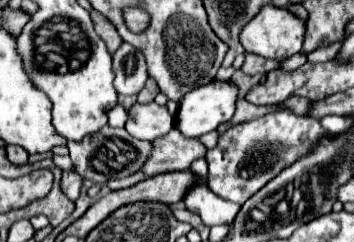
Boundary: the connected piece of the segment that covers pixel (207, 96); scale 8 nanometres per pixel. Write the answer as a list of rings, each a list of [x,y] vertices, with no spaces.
[[[210,82],[198,86],[180,98],[176,124],[184,136],[198,138],[230,122],[236,108],[238,88],[232,82]]]

